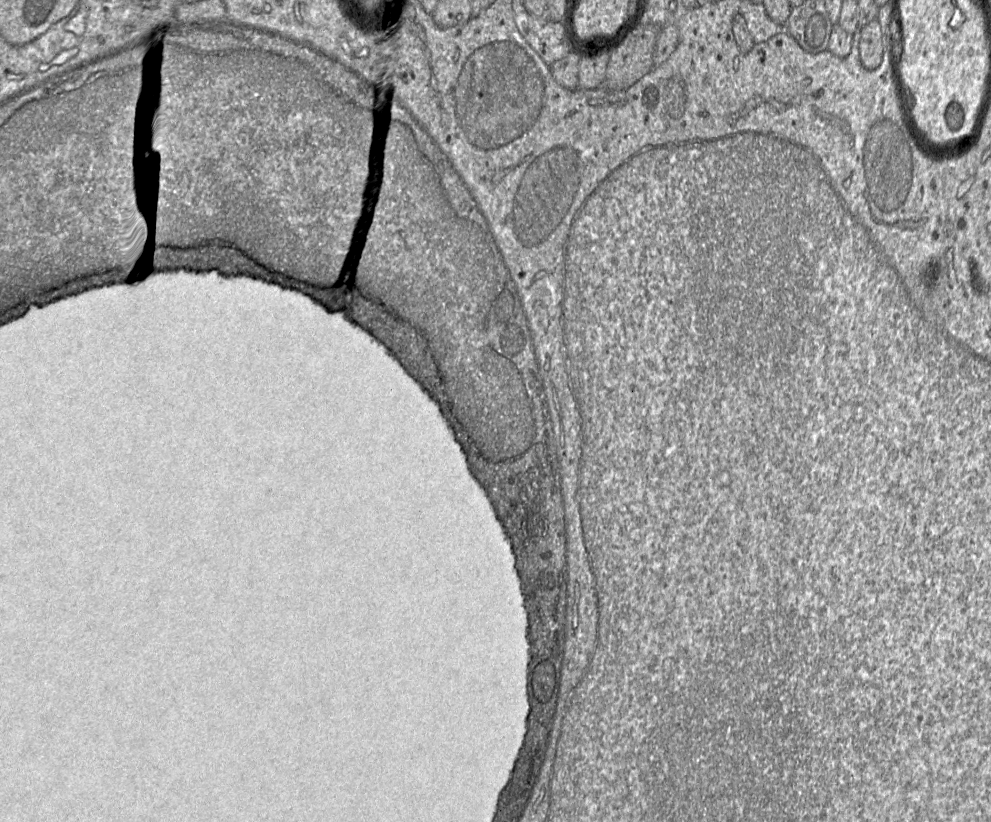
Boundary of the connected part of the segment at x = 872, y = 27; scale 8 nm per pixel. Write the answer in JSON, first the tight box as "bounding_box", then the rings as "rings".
{"bounding_box":[860,19,884,70],"rings":[[[878,19],[861,28],[860,57],[868,70],[878,68],[884,56],[884,34]]]}

